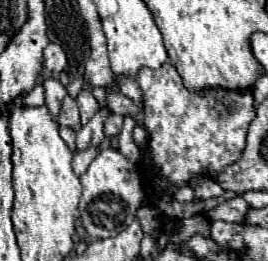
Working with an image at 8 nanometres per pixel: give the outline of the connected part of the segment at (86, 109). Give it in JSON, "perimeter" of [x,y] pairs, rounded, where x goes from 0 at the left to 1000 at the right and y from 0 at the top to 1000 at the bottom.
{"perimeter":[[[302,345],[295,368],[280,375],[280,391],[287,391],[295,429],[302,429],[302,475],[317,483],[347,452],[347,437],[369,421],[369,391],[354,383],[354,368],[332,345]]]}

